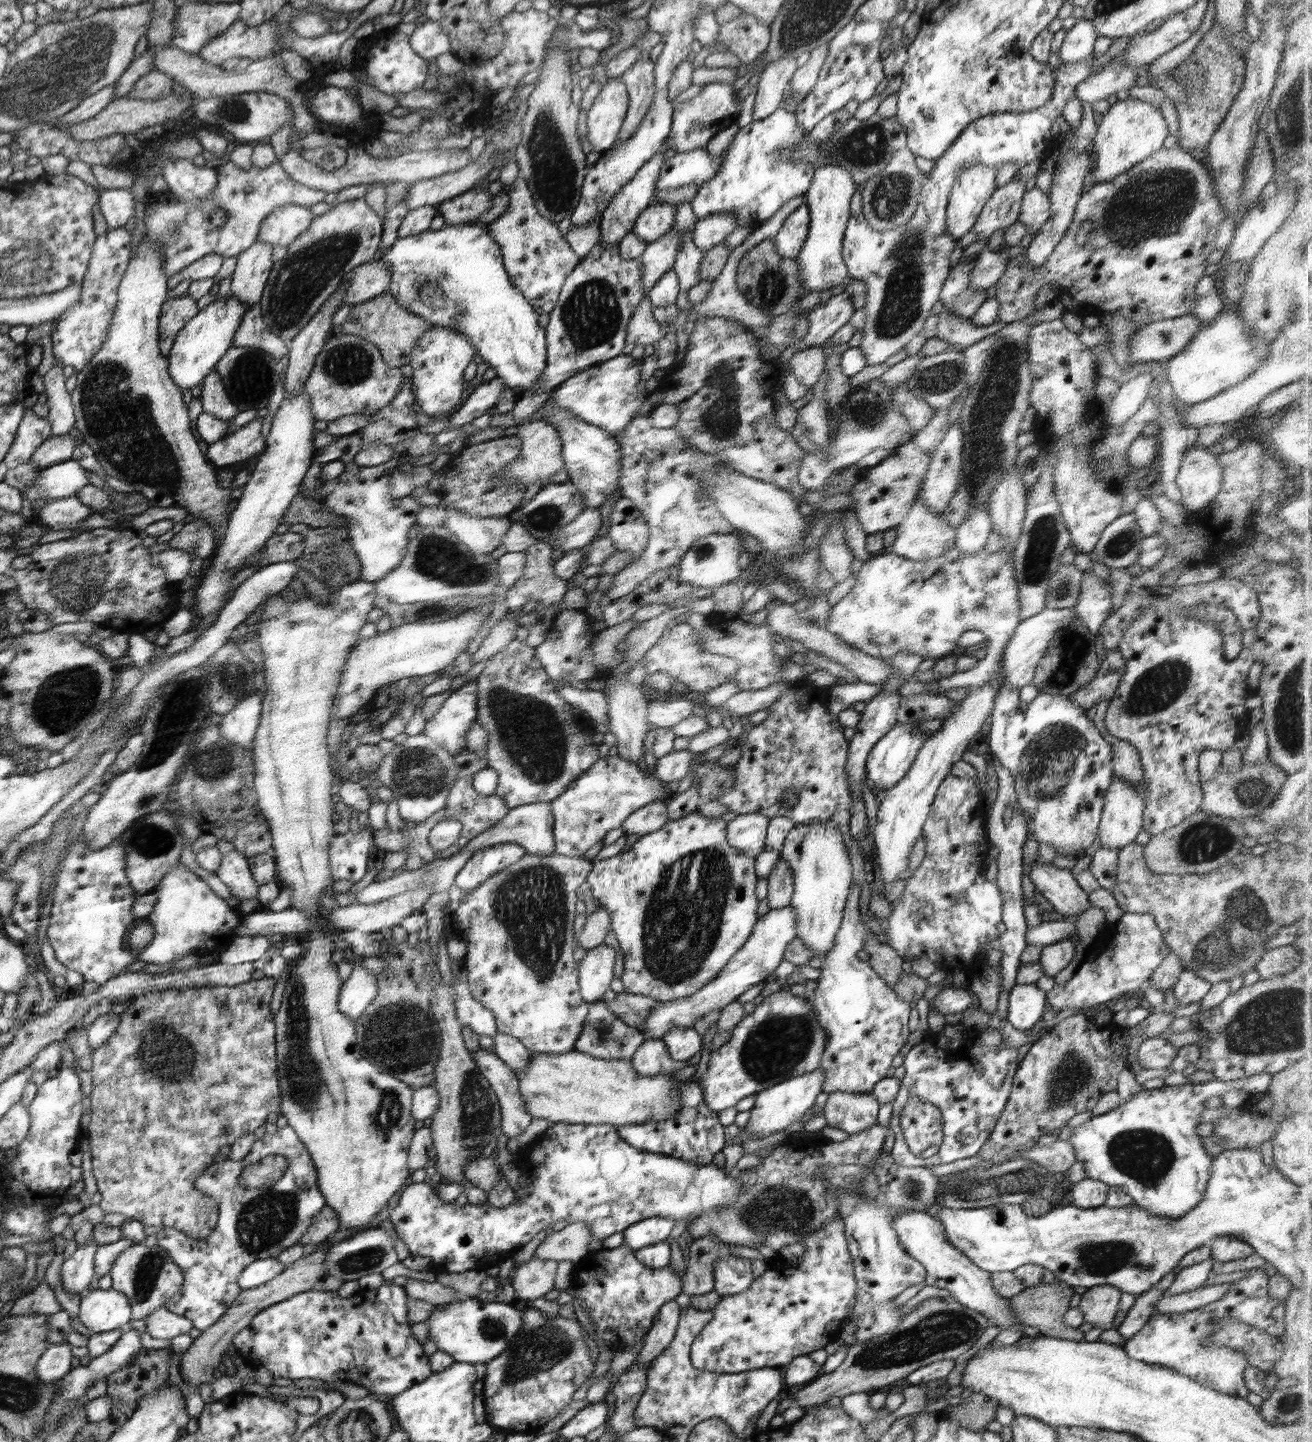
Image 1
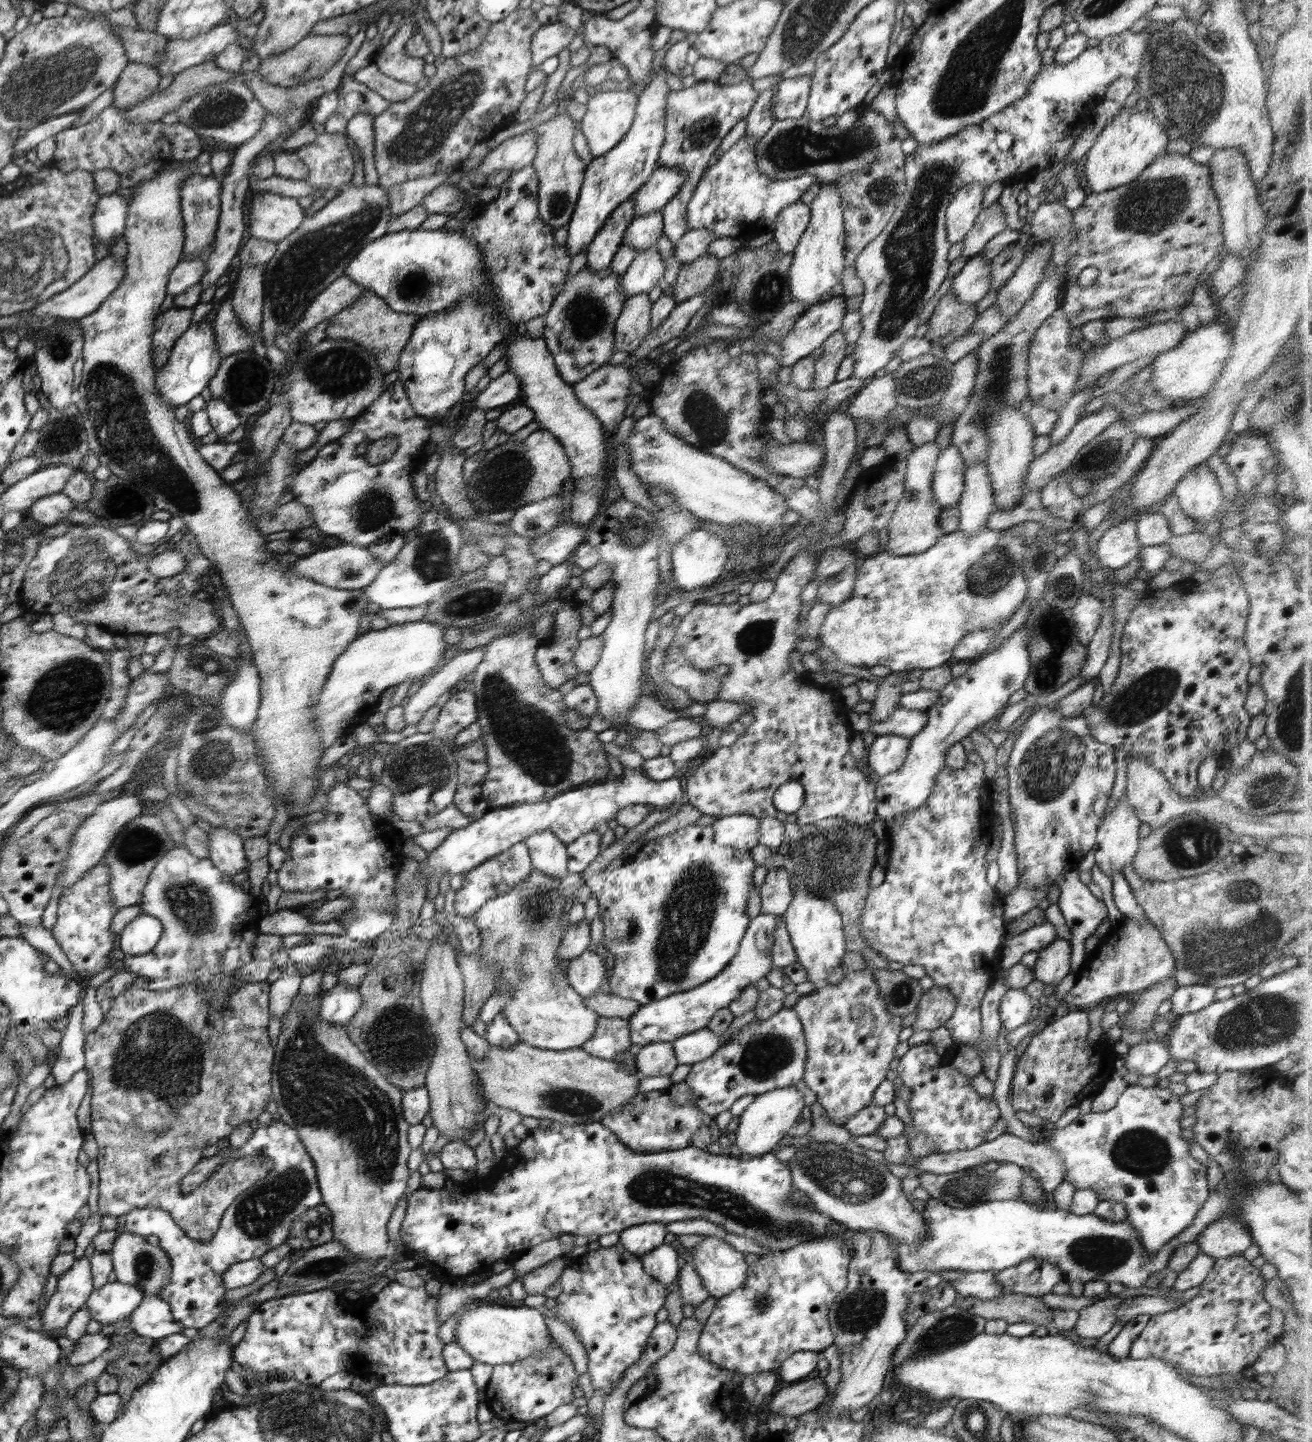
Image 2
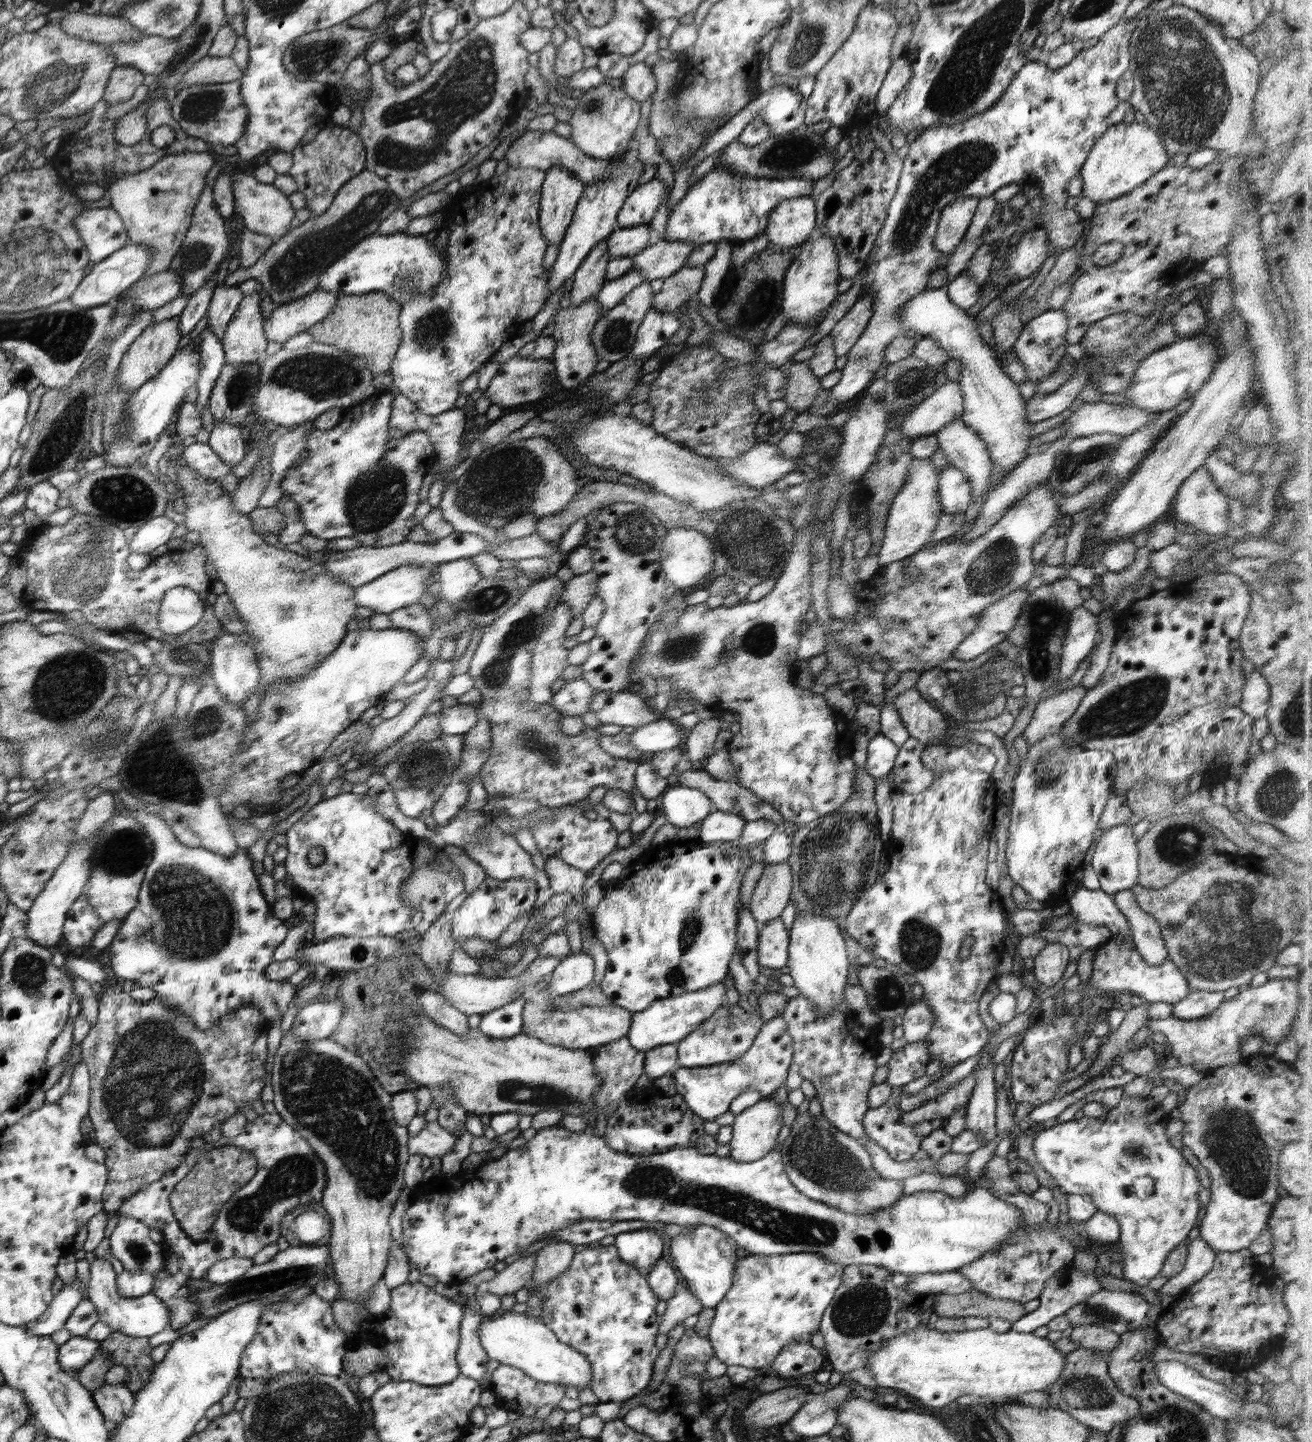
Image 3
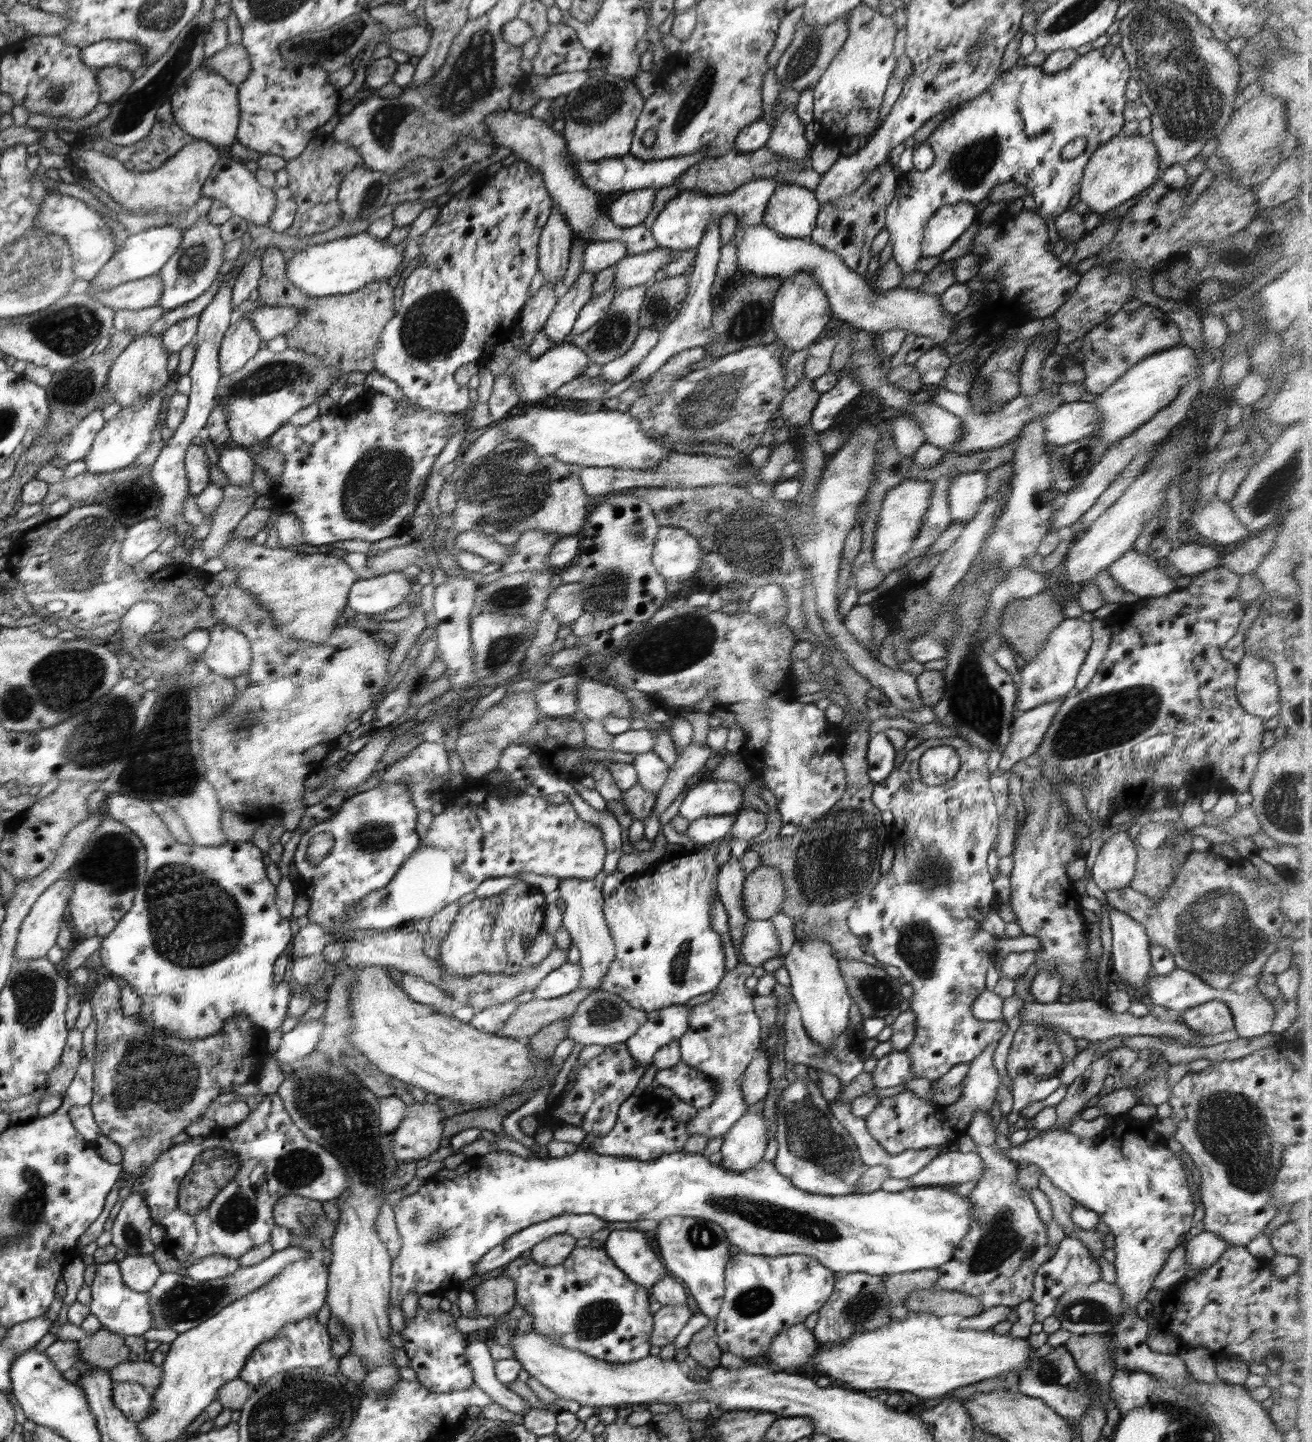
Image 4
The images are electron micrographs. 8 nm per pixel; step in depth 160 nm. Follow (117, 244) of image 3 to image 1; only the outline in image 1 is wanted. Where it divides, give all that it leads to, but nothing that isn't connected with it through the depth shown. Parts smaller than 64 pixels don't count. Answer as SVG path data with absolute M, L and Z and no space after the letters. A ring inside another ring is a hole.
M104 190L99 207L110 229L124 227L134 216L134 196L130 190Z

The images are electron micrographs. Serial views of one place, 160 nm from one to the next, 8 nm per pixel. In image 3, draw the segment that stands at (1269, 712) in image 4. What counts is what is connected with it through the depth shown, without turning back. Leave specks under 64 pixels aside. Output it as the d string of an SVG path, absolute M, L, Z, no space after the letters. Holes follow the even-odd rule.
M1257 670L1246 675L1239 707L1253 719L1262 718L1269 707L1270 685Z

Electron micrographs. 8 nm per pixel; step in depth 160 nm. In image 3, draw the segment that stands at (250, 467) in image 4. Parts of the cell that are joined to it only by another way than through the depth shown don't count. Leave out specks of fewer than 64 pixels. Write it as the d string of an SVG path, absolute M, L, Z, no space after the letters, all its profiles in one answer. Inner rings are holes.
M228 422L217 424L210 434L208 445L220 455L220 458L230 466L238 466L246 456L245 426L232 426Z

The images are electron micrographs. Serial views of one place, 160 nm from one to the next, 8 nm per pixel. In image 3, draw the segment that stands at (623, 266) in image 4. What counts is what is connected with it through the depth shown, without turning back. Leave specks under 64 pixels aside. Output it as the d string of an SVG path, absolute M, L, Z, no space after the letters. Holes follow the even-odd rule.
M660 239L656 244L648 245L632 257L633 266L640 270L649 283L658 278L668 278L685 266L687 258L694 250L690 241L668 241Z

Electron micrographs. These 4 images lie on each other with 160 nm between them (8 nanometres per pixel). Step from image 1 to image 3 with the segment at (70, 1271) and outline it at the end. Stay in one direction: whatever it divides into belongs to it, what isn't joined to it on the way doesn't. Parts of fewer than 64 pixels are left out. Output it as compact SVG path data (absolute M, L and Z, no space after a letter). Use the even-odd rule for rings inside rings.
M75 1279L70 1284L65 1284L60 1292L56 1294L47 1312L36 1321L25 1325L29 1333L36 1336L50 1337L54 1332L64 1328L67 1318L82 1300L82 1291L81 1283L78 1279Z

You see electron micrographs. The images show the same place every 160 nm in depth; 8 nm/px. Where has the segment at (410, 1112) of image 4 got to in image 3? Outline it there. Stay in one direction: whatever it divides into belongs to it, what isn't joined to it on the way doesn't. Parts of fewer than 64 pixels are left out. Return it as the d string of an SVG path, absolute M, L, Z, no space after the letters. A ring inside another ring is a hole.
M438 1121L427 1122L418 1135L409 1137L408 1150L412 1155L421 1155L430 1159L444 1157L452 1153L457 1138L438 1124Z

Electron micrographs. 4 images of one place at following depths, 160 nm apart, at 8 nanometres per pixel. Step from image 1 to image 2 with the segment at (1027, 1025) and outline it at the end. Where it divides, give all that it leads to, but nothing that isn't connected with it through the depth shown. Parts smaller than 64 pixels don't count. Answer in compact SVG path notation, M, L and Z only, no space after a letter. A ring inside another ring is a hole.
M1009 988L998 1008L1001 1022L1008 1031L1016 1030L1035 1018L1039 1005L1024 989Z

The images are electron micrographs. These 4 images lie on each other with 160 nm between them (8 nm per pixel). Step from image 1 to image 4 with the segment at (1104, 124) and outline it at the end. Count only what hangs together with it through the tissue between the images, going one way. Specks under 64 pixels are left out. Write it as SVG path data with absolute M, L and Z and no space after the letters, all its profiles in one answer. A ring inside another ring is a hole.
M1122 131L1090 155L1079 184L1080 201L1088 205L1090 212L1102 216L1158 181L1163 171L1159 162L1156 145L1149 136L1142 136L1139 132L1126 134Z

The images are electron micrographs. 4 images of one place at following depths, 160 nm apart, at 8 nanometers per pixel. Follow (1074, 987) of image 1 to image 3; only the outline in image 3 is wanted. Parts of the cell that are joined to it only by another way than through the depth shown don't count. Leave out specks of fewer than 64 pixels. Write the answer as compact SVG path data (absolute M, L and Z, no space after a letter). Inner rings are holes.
M1110 939L1104 946L1097 948L1093 958L1093 971L1089 978L1091 996L1102 992L1124 992L1130 990L1146 1003L1166 1003L1172 1006L1180 999L1187 997L1191 991L1189 982L1184 978L1180 969L1169 958L1160 964L1151 965L1136 952L1133 942L1118 942Z

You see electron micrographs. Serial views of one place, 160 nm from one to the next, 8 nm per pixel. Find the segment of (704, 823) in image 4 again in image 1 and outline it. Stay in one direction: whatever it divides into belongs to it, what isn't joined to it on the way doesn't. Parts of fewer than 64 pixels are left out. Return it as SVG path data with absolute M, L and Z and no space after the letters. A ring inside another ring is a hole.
M741 814L727 822L727 839L730 846L756 858L765 849L769 818L763 814Z

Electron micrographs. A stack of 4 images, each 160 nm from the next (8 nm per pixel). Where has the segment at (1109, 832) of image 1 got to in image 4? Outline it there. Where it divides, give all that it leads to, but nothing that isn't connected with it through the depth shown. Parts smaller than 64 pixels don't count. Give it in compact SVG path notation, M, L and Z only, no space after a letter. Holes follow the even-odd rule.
M1119 831L1104 841L1092 868L1092 878L1106 892L1130 887L1136 877L1137 860L1135 842L1129 832Z

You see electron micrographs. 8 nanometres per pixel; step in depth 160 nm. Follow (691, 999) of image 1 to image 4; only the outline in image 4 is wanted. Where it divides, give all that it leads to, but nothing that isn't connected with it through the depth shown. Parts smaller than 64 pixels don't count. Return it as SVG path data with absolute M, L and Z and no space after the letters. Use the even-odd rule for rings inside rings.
M670 1006L648 1013L648 1020L629 1038L630 1054L647 1068L653 1064L653 1056L659 1048L678 1041L688 1030L689 1007Z

